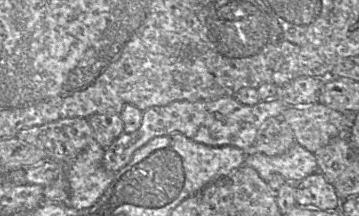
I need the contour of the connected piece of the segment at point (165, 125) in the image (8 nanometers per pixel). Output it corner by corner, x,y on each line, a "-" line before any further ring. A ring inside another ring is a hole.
234,96
196,102
174,101
166,106
155,106
143,112
142,123
133,133
121,134
104,151
103,165
109,172
116,173
125,167
134,153
153,138
180,133
189,139
212,147
234,146
246,150
255,140
260,127
270,118
281,116
285,105
279,97
245,105

